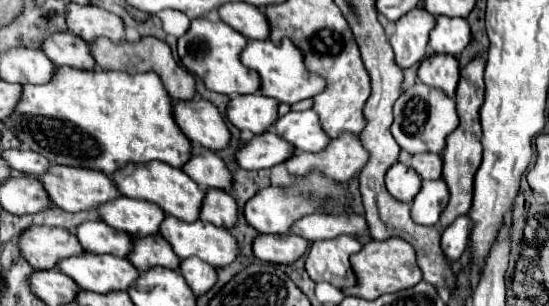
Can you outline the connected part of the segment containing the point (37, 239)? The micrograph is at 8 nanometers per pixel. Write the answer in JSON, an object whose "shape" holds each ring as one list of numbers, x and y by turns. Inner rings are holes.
{"shape":[[42,225,22,233,20,251,34,269,46,271,56,269,58,263,66,257,82,255,84,247,78,243,78,237,74,233]]}

